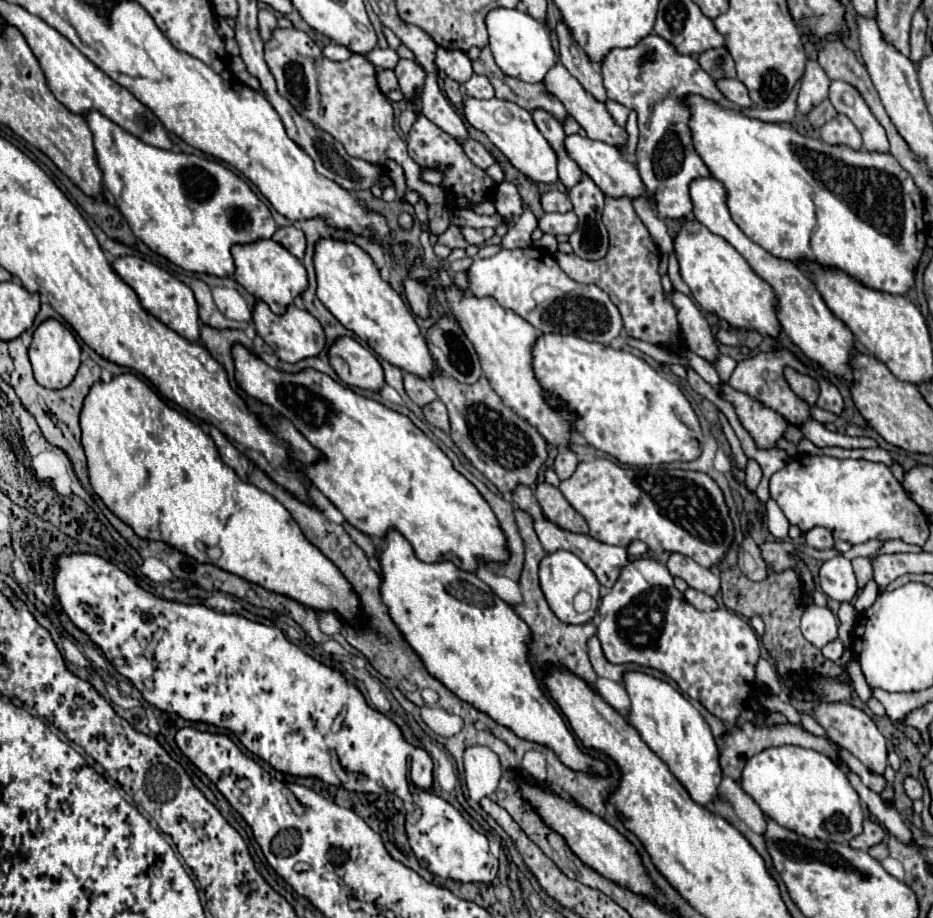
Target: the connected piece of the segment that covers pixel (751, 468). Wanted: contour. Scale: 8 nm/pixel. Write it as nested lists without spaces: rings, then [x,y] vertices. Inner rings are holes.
[[[748,460],[748,464],[746,464],[746,480],[744,480],[748,492],[756,490],[756,486],[760,484],[760,478],[762,478],[760,464],[756,460]]]

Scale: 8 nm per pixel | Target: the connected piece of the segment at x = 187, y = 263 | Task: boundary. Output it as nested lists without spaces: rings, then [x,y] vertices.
[[[98,112],[86,114],[86,122],[94,134],[94,148],[96,148],[98,164],[104,172],[104,186],[114,196],[132,232],[150,250],[168,258],[176,266],[188,272],[206,272],[218,278],[232,276],[236,270],[230,254],[232,246],[270,240],[272,234],[278,230],[266,204],[250,190],[250,186],[240,176],[236,176],[220,162],[184,154],[184,152],[172,152],[172,150],[160,150],[148,146]]]

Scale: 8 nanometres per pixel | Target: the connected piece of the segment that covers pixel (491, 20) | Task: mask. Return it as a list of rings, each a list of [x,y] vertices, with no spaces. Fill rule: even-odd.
[[[496,8],[486,16],[486,26],[490,34],[490,50],[496,58],[496,64],[506,76],[518,78],[528,84],[544,82],[546,72],[556,64],[556,54],[552,50],[548,30],[542,22],[534,20],[530,14],[524,14],[520,10]]]

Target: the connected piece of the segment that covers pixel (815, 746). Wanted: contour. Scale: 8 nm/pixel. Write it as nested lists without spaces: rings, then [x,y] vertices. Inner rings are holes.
[[[744,724],[744,728],[732,728],[726,736],[722,736],[722,742],[724,742],[724,748],[720,750],[720,766],[722,766],[722,772],[724,776],[730,776],[734,780],[740,778],[742,774],[742,768],[746,764],[746,760],[750,760],[754,754],[766,750],[766,748],[772,748],[772,746],[784,746],[784,744],[792,744],[792,746],[802,746],[802,748],[812,748],[816,752],[822,752],[830,758],[836,758],[836,752],[830,744],[830,740],[826,738],[818,738],[794,724],[782,724],[778,728],[762,728],[762,726],[754,726],[754,724]]]

